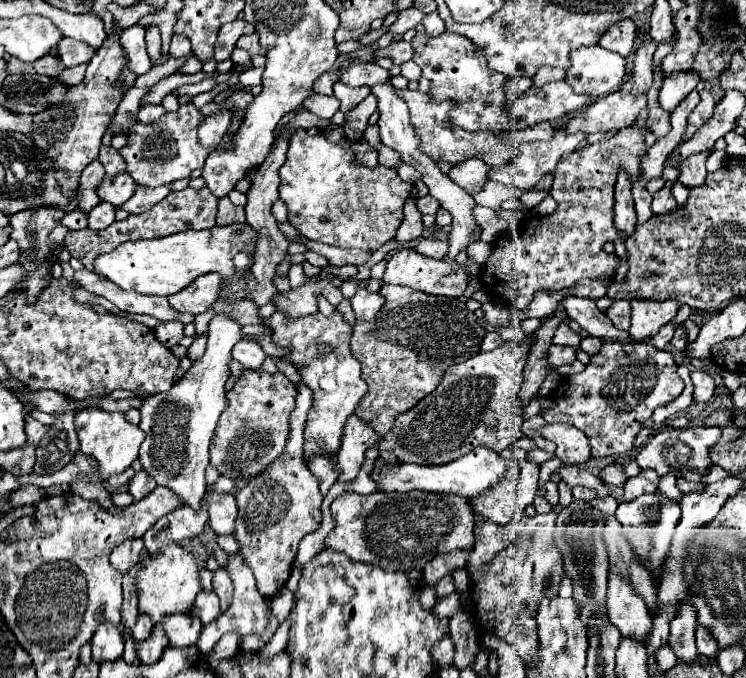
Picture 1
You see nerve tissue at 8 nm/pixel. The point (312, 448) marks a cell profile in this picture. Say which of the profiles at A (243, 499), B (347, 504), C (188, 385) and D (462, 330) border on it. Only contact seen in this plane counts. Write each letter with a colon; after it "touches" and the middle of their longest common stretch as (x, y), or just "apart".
A: touches (306, 418)
B: apart
C: touches (235, 318)
D: touches (360, 369)

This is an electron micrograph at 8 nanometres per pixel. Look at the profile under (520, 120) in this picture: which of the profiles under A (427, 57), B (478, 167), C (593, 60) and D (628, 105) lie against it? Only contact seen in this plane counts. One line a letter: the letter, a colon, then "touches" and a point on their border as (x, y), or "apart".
A: touches (509, 121)
B: apart
C: touches (578, 92)
D: touches (580, 109)

